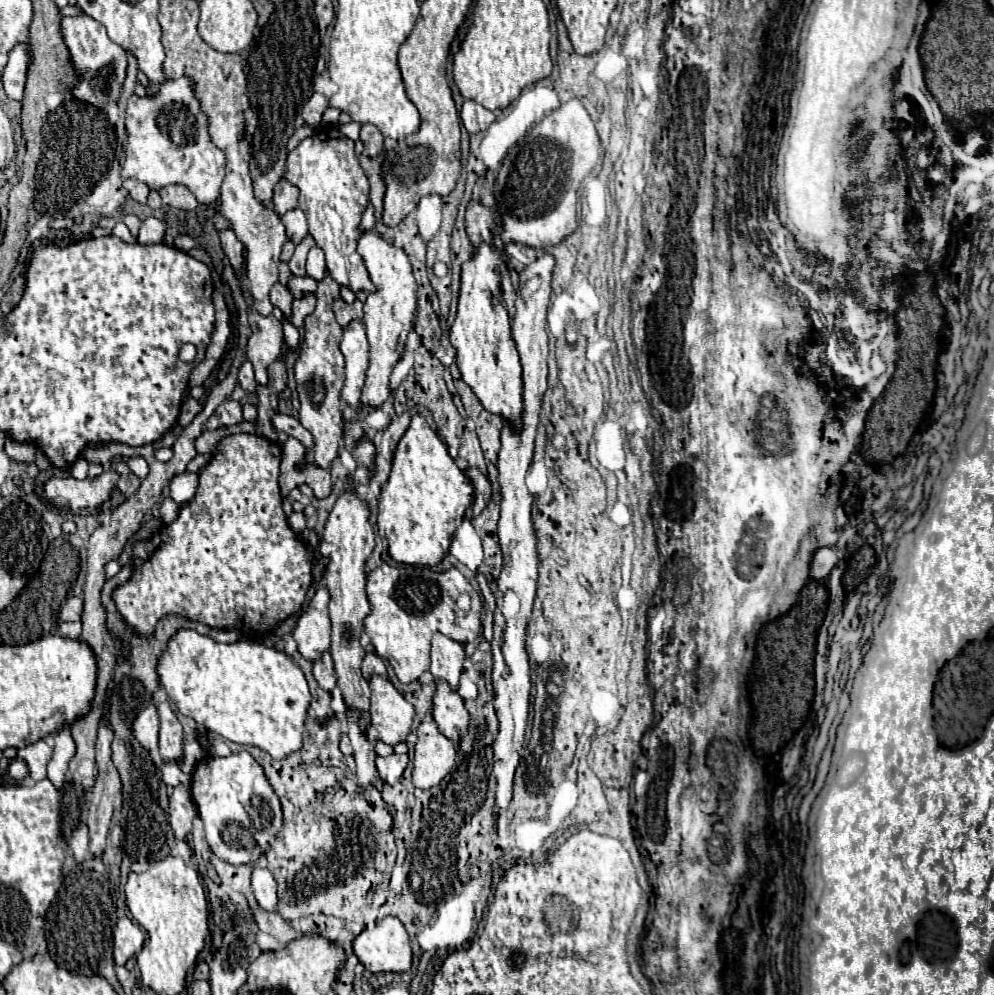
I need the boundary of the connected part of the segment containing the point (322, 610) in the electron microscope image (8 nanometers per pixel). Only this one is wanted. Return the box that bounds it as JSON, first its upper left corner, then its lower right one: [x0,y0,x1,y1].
[294,588,330,662]

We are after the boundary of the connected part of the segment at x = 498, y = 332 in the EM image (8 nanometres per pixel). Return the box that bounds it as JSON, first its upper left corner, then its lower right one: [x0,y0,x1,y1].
[450,242,522,428]

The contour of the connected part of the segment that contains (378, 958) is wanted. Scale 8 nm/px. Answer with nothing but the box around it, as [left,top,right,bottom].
[352,916,412,972]

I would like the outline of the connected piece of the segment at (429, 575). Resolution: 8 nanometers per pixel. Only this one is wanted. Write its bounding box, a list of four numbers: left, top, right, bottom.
[364,564,482,682]

